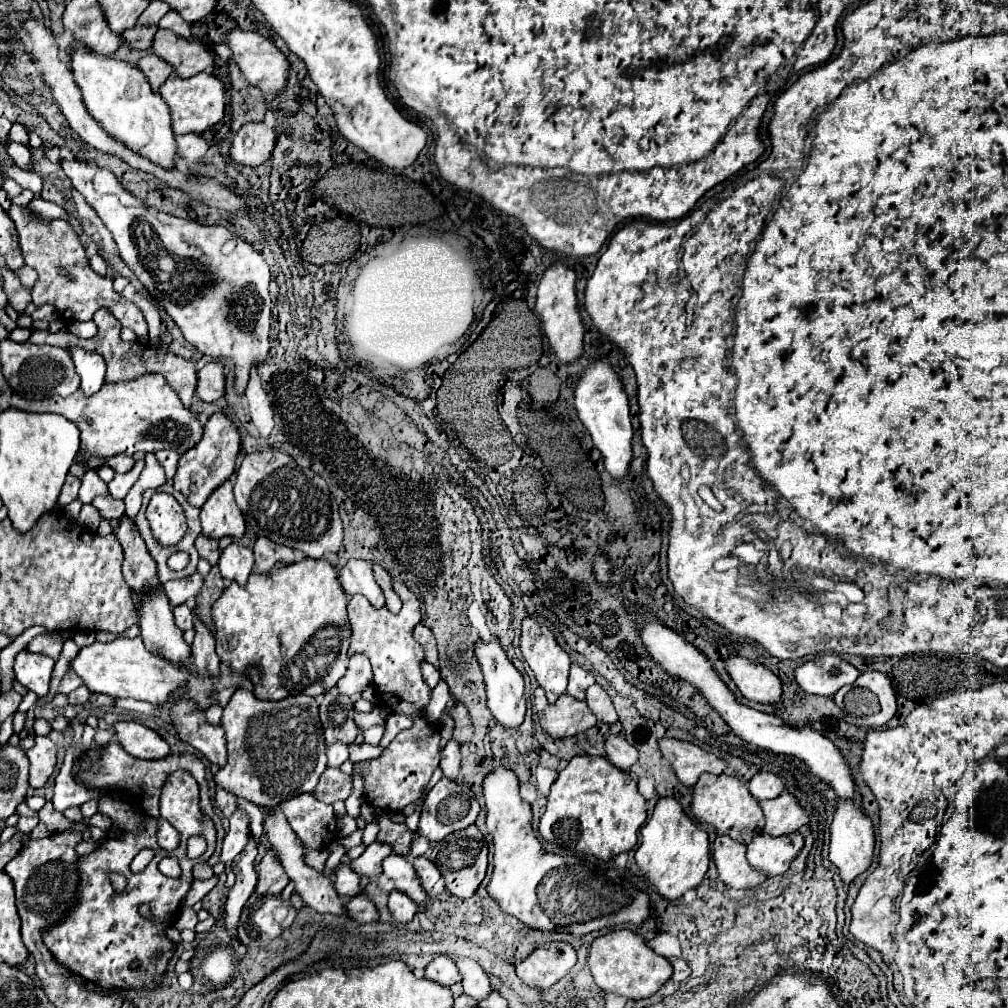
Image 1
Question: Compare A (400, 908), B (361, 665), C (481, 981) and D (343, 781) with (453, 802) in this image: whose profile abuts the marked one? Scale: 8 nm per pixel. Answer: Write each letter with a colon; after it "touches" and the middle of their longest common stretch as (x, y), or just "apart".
A: apart
B: apart
C: apart
D: apart

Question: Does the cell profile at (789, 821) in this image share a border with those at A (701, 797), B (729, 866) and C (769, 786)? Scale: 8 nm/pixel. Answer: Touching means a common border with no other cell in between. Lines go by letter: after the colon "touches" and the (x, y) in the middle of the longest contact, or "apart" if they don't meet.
A: touches (763, 815)
B: apart
C: touches (771, 798)

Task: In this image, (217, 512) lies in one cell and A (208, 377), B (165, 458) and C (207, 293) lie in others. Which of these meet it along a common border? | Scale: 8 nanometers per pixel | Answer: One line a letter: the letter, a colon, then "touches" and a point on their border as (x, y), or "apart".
A: apart
B: apart
C: apart

